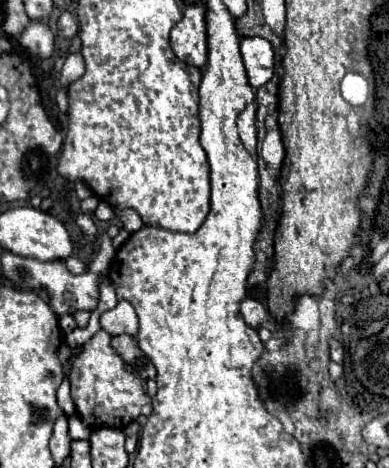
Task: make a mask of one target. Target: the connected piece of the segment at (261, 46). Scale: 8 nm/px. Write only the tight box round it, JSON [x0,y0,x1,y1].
[240,37,274,87]

